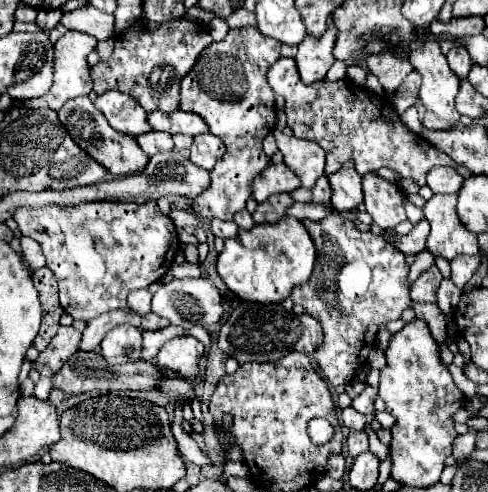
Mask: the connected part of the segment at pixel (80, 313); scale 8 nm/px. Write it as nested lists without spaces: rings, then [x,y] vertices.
[[[146,200],[144,204],[134,204],[134,202],[82,202],[76,206],[56,206],[56,204],[48,204],[48,206],[38,206],[38,208],[30,208],[30,206],[22,206],[16,208],[14,212],[14,222],[18,224],[18,230],[22,236],[30,236],[32,240],[36,240],[46,256],[46,266],[56,274],[58,280],[58,288],[60,288],[60,304],[64,308],[66,314],[70,314],[74,320],[92,320],[108,310],[116,310],[116,308],[126,308],[126,296],[132,290],[140,290],[140,288],[148,288],[152,282],[158,282],[168,268],[172,266],[174,254],[178,252],[178,236],[176,236],[176,226],[174,222],[162,214],[156,206],[156,200]]]

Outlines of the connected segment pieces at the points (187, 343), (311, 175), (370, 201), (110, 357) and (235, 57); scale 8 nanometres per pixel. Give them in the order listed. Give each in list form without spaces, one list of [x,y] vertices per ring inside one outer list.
[[[178,336],[162,346],[156,356],[156,366],[162,370],[178,372],[182,378],[198,378],[198,362],[204,354],[204,344],[192,336]]]
[[[274,130],[278,148],[284,156],[284,164],[300,178],[302,188],[312,188],[314,182],[324,174],[326,152],[316,144],[300,138],[288,138],[280,130]]]
[[[368,172],[362,176],[362,190],[366,212],[374,224],[380,228],[396,228],[406,220],[404,192],[396,184],[386,182],[376,172]]]
[[[116,326],[100,342],[100,354],[108,364],[136,362],[142,352],[142,330],[132,326]]]
[[[236,28],[224,40],[210,44],[180,84],[180,110],[202,116],[210,132],[226,146],[226,154],[210,170],[210,186],[190,204],[192,212],[200,218],[232,220],[236,212],[246,208],[246,200],[252,194],[252,176],[270,164],[270,158],[262,150],[262,140],[276,126],[276,108],[266,72],[278,58],[278,40],[264,36],[258,28]]]

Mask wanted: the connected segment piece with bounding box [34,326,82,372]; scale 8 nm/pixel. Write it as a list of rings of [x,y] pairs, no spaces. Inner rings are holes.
[[[60,326],[58,334],[52,338],[48,348],[34,362],[34,368],[38,370],[42,364],[48,364],[54,372],[58,372],[60,366],[64,364],[64,360],[78,352],[80,340],[82,340],[82,332],[80,330],[76,330],[72,326]]]

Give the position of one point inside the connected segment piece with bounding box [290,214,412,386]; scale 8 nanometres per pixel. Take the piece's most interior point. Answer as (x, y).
(359, 282)

